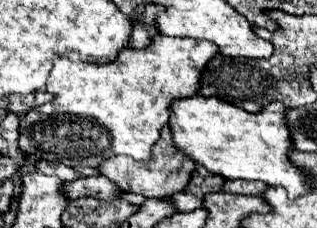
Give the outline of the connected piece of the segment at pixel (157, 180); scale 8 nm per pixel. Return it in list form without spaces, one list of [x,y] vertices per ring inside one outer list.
[[[163,126],[161,138],[157,140],[157,144],[153,144],[153,158],[149,162],[137,162],[129,156],[113,156],[113,158],[105,158],[97,166],[99,174],[109,178],[111,182],[115,182],[119,190],[135,192],[135,194],[141,194],[145,198],[165,198],[165,196],[175,194],[177,190],[183,190],[189,182],[193,168],[195,168],[195,162],[191,158],[187,158],[185,154],[181,154],[173,146],[169,126]]]

